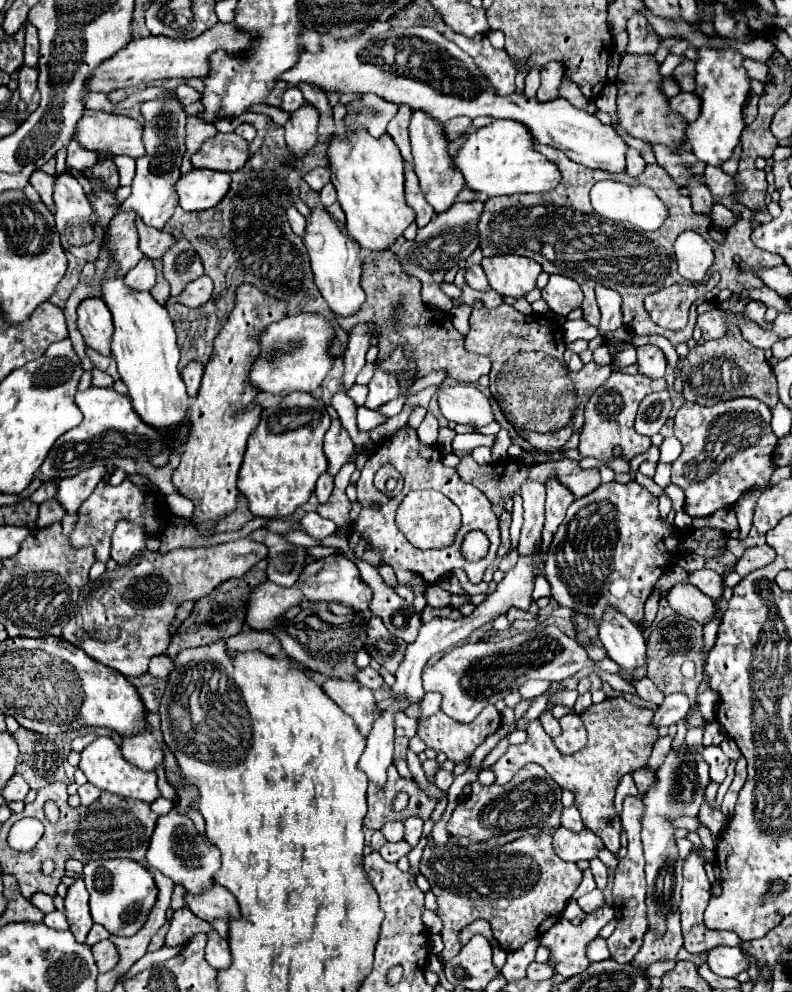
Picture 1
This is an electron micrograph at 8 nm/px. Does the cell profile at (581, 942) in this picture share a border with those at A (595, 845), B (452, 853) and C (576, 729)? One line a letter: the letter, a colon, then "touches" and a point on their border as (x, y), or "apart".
A: apart
B: touches (551, 927)
C: apart

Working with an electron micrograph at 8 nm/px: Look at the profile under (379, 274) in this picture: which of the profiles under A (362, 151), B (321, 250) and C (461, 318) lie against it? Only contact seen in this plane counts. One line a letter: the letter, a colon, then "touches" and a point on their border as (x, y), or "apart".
A: touches (379, 251)
B: touches (361, 288)
C: touches (455, 327)

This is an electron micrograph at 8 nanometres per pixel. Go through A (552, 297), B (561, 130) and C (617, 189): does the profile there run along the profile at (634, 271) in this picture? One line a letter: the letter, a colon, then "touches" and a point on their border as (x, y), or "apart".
A: touches (575, 282)
B: touches (578, 162)
C: touches (625, 223)

